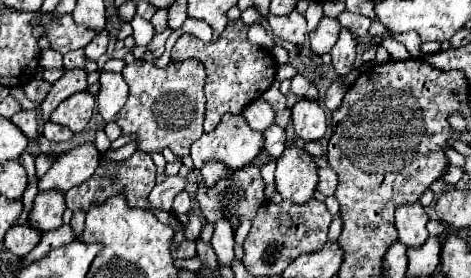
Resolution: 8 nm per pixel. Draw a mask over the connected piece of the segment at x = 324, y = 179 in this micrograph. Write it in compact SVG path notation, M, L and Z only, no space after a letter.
M318 168L318 186L316 186L316 190L326 194L326 196L332 196L336 186L338 186L336 172L332 168Z

